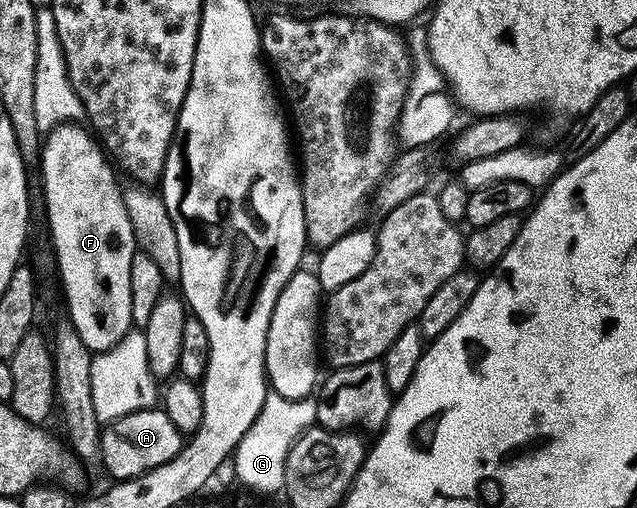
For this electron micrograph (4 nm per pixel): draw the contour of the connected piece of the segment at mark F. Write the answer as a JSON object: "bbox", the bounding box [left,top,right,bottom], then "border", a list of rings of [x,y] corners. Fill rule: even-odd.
{"bbox":[41,123,139,355],"border":[[[75,123],[60,125],[46,136],[41,150],[41,181],[47,205],[49,237],[53,253],[55,249],[57,255],[65,301],[69,304],[67,317],[85,346],[93,355],[98,355],[113,349],[134,328],[132,263],[139,246],[122,190],[117,190],[116,170],[102,146],[87,129],[85,131],[81,127]]]}

